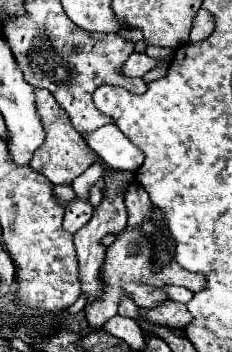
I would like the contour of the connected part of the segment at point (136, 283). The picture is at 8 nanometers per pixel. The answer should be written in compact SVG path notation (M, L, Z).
M126 227L124 231L120 231L116 235L116 241L108 247L106 251L106 265L104 265L104 281L108 283L108 289L104 289L104 299L100 299L100 303L92 303L86 309L86 319L90 323L92 329L100 331L104 327L104 323L108 319L112 319L118 313L118 303L122 297L122 289L130 291L132 299L136 301L137 307L154 308L160 305L164 299L168 299L162 291L164 285L182 285L190 291L198 291L200 287L204 287L204 277L184 271L176 261L172 261L168 267L164 267L162 271L154 273L152 271L152 247L150 241L144 237L144 233Z

